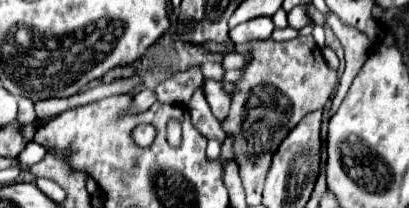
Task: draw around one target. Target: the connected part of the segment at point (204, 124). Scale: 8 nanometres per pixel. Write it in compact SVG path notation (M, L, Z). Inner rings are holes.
M203 86L193 92L191 102L187 104L187 108L191 110L193 126L208 140L217 139L222 144L226 135L221 128L221 122L211 114L211 108L205 100Z

